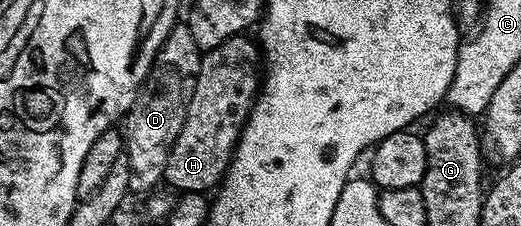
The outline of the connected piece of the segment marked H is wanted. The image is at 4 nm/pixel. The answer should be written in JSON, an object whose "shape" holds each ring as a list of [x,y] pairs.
{"shape":[[[238,35],[219,43],[219,47],[204,50],[199,67],[199,75],[195,79],[195,91],[191,95],[191,103],[187,107],[187,119],[183,119],[183,127],[169,148],[164,184],[178,194],[204,193],[216,190],[225,176],[229,160],[233,157],[233,148],[241,134],[241,128],[253,110],[253,103],[259,92],[259,45],[249,35]]]}

